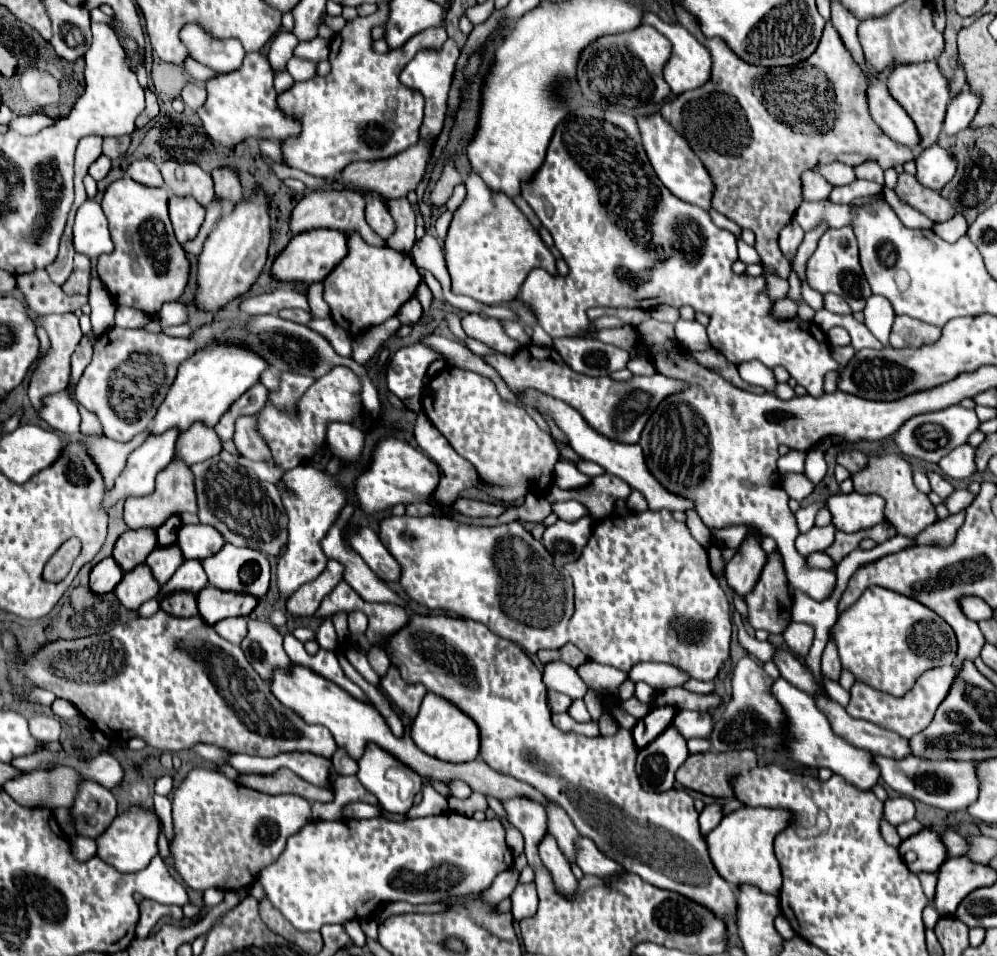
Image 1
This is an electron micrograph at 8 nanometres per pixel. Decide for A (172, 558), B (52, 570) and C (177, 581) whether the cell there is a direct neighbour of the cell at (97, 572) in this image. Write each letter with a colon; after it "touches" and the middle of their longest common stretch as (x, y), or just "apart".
A: apart
B: apart
C: apart

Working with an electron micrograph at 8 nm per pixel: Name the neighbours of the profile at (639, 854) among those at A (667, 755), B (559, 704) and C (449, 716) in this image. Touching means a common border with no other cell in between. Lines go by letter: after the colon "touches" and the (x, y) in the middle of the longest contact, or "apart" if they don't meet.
A: touches (640, 781)
B: touches (548, 703)
C: touches (463, 713)

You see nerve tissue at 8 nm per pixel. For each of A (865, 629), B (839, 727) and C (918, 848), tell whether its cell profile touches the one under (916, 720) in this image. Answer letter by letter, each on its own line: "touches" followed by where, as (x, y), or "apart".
A: touches (908, 689)
B: touches (875, 724)
C: apart

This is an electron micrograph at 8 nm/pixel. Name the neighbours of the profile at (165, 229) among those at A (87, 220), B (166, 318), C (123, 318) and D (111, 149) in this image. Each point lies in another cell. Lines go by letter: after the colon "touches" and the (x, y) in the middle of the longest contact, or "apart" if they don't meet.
A: touches (108, 228)
B: touches (163, 304)
C: touches (136, 309)
D: apart

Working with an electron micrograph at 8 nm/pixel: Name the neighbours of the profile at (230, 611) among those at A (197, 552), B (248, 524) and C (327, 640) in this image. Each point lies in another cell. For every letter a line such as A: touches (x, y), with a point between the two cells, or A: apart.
A: apart
B: apart
C: apart

